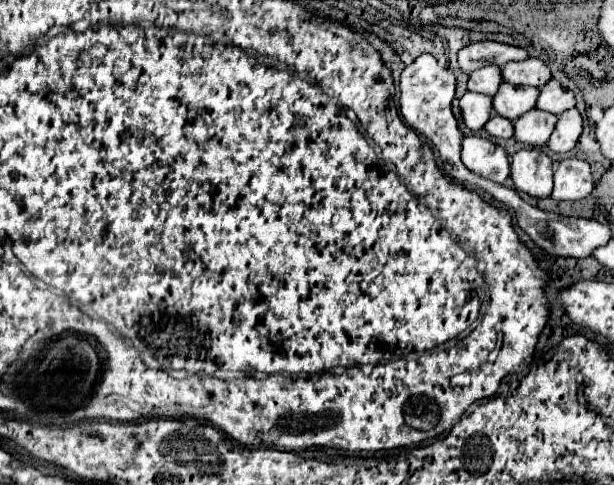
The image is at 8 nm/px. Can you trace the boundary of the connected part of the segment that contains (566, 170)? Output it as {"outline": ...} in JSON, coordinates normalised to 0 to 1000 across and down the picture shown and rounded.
{"outline":[[[943,326],[914,330],[904,351],[904,388],[897,396],[901,412],[946,412],[966,392],[963,342]]]}

